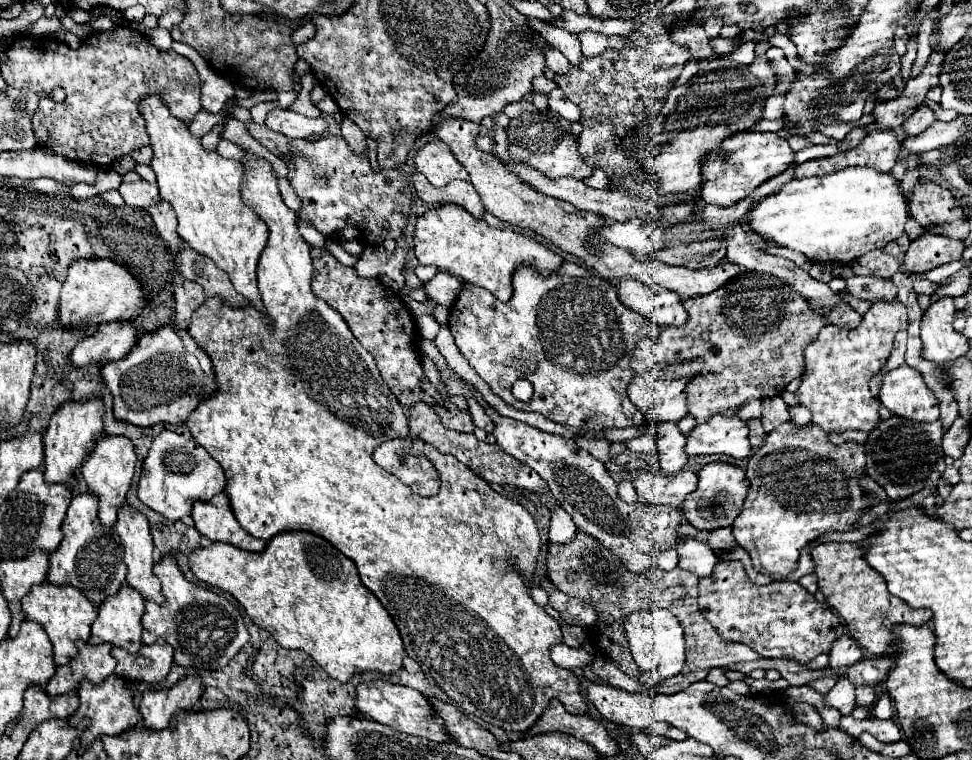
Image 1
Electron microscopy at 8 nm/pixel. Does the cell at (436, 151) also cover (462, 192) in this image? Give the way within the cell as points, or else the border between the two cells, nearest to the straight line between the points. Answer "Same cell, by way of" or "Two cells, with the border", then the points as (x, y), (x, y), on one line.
Two cells, with the border (415, 169), (424, 175), (435, 188), (445, 187), (448, 183), (455, 180), (469, 182)

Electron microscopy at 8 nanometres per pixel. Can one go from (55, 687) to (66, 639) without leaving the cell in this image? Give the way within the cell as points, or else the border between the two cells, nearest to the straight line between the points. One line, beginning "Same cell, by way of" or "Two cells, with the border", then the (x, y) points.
Two cells, with the border (57, 666), (66, 665), (66, 663), (69, 663), (74, 657), (76, 657), (76, 641), (82, 640), (88, 642)

